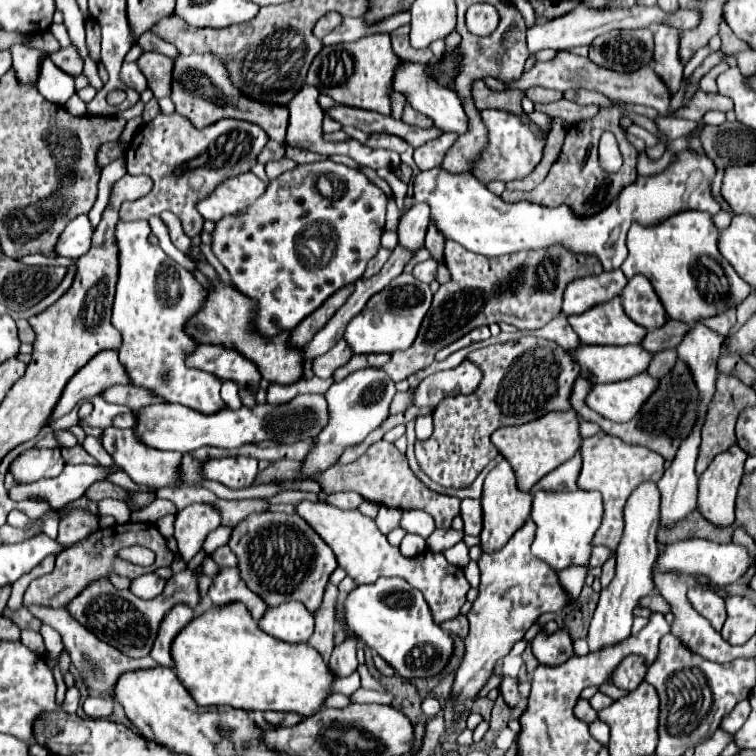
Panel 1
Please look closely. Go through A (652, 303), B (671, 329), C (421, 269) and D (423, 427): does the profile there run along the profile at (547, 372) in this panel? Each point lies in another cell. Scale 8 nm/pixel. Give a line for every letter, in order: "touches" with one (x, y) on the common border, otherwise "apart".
A: apart
B: apart
C: apart
D: touches (432, 430)

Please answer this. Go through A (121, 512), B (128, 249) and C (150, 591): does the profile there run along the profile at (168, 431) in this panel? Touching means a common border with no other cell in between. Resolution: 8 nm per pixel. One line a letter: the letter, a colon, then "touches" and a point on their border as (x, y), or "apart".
A: apart
B: touches (195, 409)
C: apart

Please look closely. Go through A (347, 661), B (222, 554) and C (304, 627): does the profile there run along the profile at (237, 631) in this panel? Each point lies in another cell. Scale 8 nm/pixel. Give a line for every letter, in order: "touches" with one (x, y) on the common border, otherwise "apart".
A: touches (330, 671)
B: apart
C: touches (276, 637)

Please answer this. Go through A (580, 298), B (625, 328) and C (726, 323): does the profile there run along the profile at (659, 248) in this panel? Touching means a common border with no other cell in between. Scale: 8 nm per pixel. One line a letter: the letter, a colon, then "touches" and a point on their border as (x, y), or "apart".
A: touches (624, 274)
B: apart
C: touches (718, 314)

